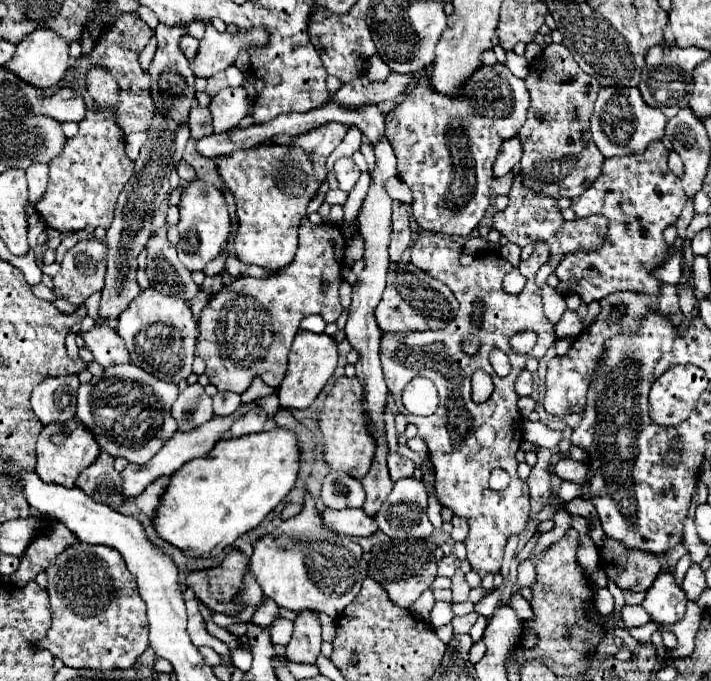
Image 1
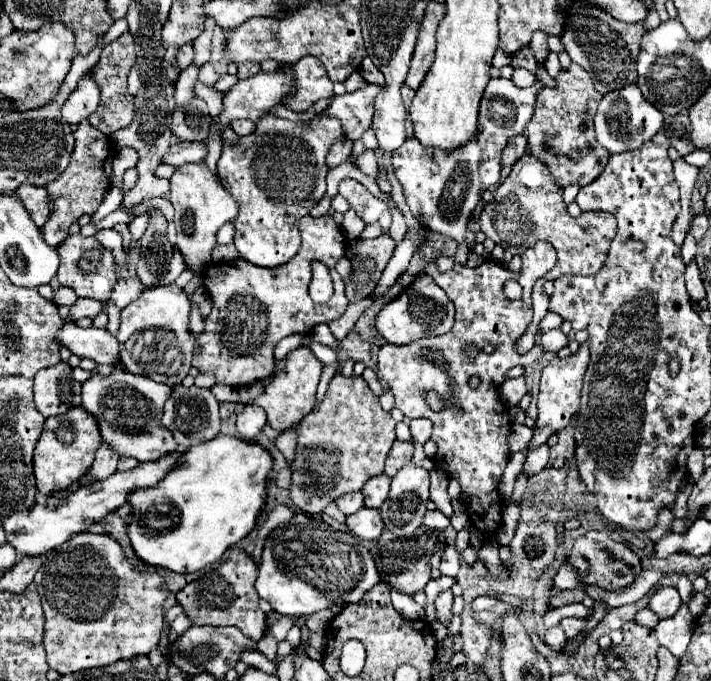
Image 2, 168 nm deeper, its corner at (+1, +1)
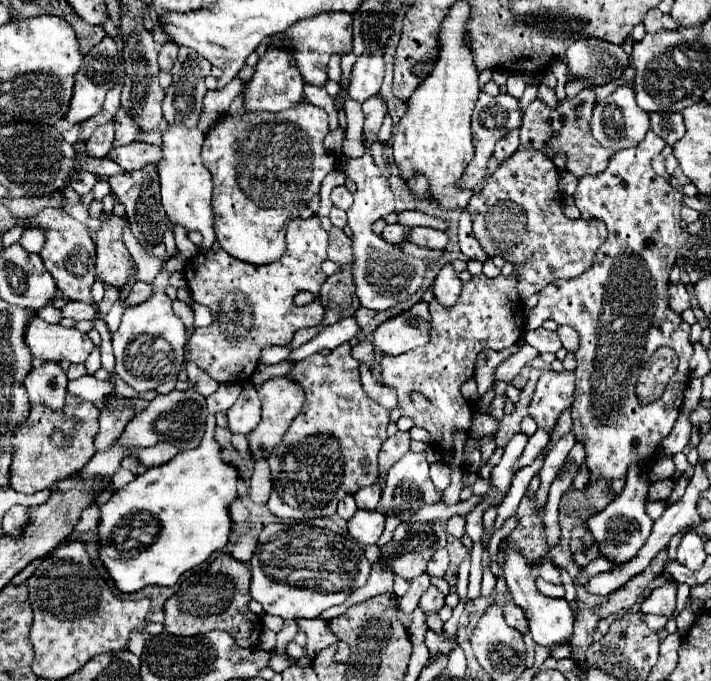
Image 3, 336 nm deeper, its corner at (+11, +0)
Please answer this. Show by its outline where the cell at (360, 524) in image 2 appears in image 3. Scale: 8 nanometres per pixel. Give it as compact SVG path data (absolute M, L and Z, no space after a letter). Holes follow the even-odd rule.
M357 510L349 520L349 534L363 546L375 544L383 532L385 516L377 510Z

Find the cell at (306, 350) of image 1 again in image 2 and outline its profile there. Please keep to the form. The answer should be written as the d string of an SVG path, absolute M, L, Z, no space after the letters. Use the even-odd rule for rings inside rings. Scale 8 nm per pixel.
M297 347L295 351L291 351L287 355L283 367L279 369L279 373L275 375L271 385L263 391L263 395L259 395L255 399L255 403L267 411L267 423L275 431L283 433L283 431L295 427L307 413L313 411L315 391L317 391L319 377L321 377L321 367L323 367L323 363L307 347Z

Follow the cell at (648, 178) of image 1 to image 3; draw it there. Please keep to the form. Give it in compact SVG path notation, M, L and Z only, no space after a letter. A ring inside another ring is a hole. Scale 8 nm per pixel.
M649 130L647 138L641 146L621 150L611 156L609 166L605 172L595 176L579 178L577 190L573 194L577 208L581 210L581 218L591 220L599 218L607 224L607 240L597 250L593 266L581 274L579 278L571 280L557 280L545 286L539 294L539 302L525 310L525 330L539 328L545 320L555 320L557 324L567 324L577 330L579 334L579 350L577 350L577 384L575 384L575 400L571 408L573 418L573 434L575 440L585 446L585 464L589 468L589 484L599 480L609 482L609 500L613 502L619 498L621 490L625 488L625 474L633 462L653 460L661 440L671 432L681 404L683 392L689 384L689 360L693 354L693 342L689 338L691 326L683 322L683 318L671 310L667 300L667 286L669 286L669 272L675 264L675 240L681 232L679 222L675 220L675 196L669 182L665 182L655 170L651 168L651 158L661 152L665 142ZM669 346L679 354L679 368L671 378L671 386L665 388L663 398L641 404L635 396L635 382L641 370L641 364L649 360L649 356L661 348Z

